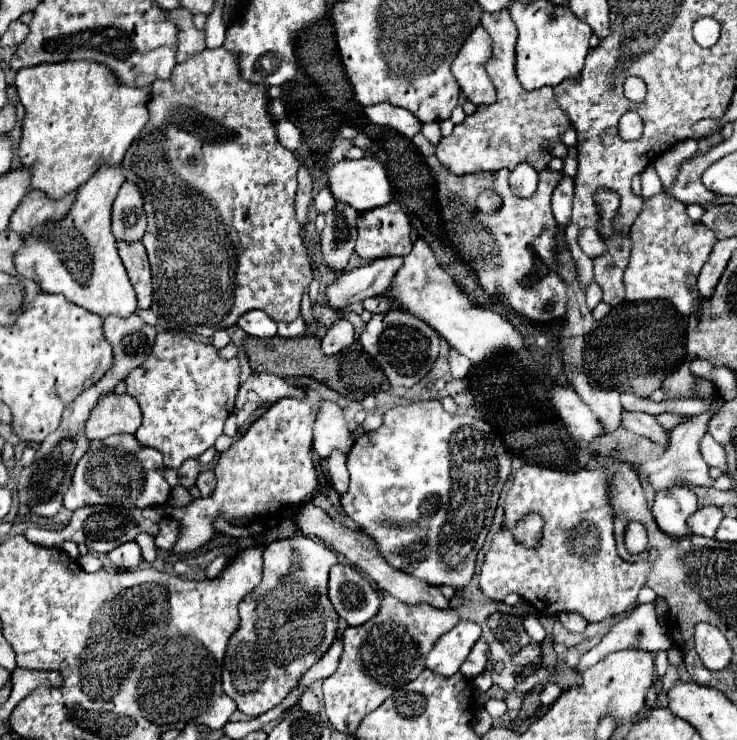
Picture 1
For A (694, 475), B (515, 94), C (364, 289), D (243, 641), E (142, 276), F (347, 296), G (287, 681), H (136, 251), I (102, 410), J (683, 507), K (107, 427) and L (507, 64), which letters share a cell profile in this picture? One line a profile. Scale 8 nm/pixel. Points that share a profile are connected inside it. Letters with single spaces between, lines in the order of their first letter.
A
B L
C F
D G
E H
I K
J

